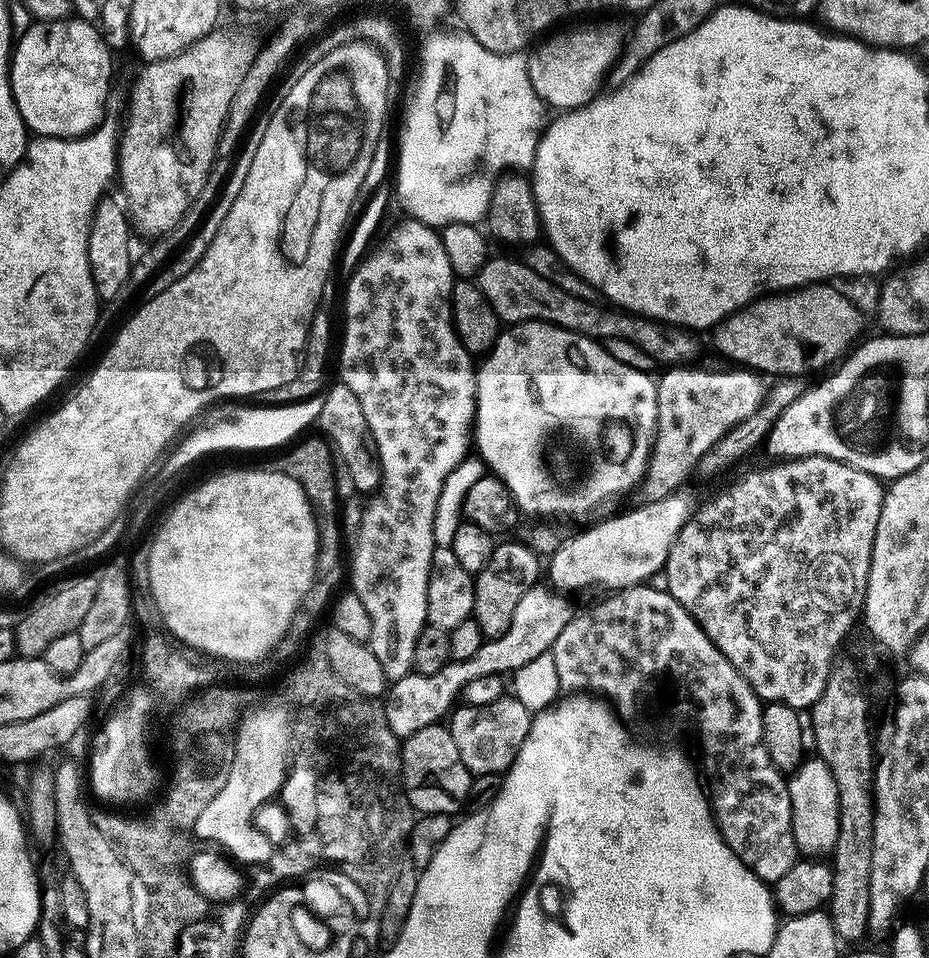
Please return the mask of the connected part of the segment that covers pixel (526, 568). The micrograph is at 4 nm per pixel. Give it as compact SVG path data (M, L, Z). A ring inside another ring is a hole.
M497 543L490 554L490 562L486 562L486 566L482 571L475 573L476 585L474 586L474 610L472 616L484 631L485 637L495 638L502 635L514 618L514 610L518 610L518 602L522 602L522 594L526 594L526 590L537 587L538 580L536 579L542 576L542 560L540 564L539 558L535 556L537 553L531 547L529 548L524 544Z

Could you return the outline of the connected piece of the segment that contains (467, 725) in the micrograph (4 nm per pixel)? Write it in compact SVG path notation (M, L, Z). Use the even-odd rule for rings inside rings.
M505 694L498 702L490 702L490 706L457 707L451 713L450 727L454 742L458 745L458 754L462 754L462 762L467 766L468 771L473 776L507 772L509 766L514 762L522 742L526 742L526 734L532 725L532 718L533 713L528 712L526 706L522 706L522 702L518 702L511 694Z

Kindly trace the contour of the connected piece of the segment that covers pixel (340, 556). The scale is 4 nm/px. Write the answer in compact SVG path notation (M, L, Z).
M319 435L312 436L309 440L301 439L293 443L284 453L278 464L279 471L286 473L306 494L306 498L312 507L312 513L316 516L316 580L312 584L312 590L308 597L304 599L303 605L294 621L295 631L298 633L311 633L320 623L320 611L324 608L324 603L331 596L332 591L340 584L340 577L346 574L346 552L340 549L340 520L336 517L336 479L334 478L333 449L327 439Z

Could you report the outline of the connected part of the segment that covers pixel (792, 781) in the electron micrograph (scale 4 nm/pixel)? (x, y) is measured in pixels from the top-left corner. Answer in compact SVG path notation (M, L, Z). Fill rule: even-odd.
M819 758L805 759L795 772L787 777L792 829L797 853L808 858L820 858L831 853L838 842L838 782L830 774L830 766Z

